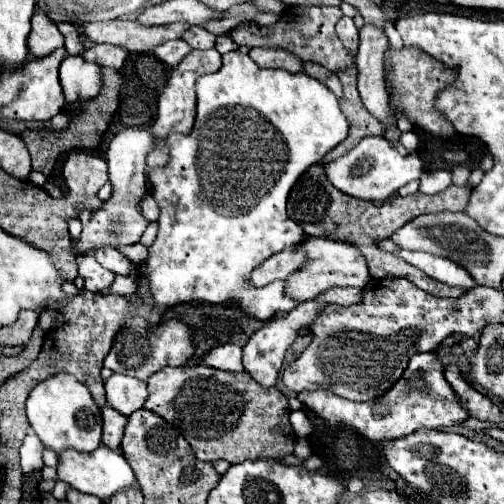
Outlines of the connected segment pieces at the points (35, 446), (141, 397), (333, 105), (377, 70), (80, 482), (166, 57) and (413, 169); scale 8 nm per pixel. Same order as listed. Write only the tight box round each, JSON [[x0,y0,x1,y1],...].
[[20,430,44,474],[106,374,146,416],[136,52,348,320],[356,24,396,128],[58,446,138,502],[154,40,192,66],[326,136,422,202]]

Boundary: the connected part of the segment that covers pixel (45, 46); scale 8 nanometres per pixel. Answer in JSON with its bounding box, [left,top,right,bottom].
[28,10,64,58]

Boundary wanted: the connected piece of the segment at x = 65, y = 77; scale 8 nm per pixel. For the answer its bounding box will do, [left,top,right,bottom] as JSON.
[60,56,100,104]

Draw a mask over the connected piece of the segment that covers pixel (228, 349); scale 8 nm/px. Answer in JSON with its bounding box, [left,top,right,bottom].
[201,344,244,372]

